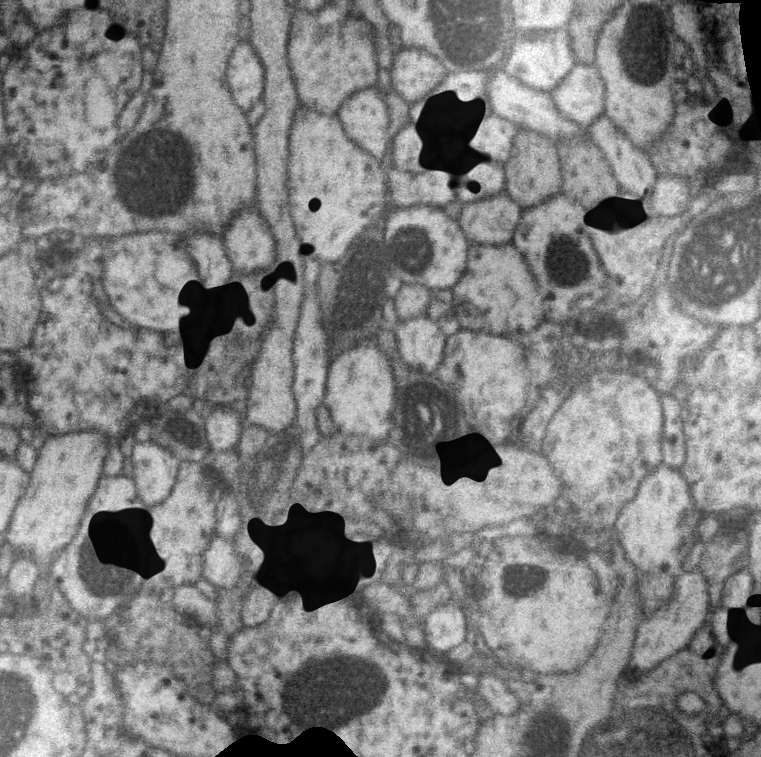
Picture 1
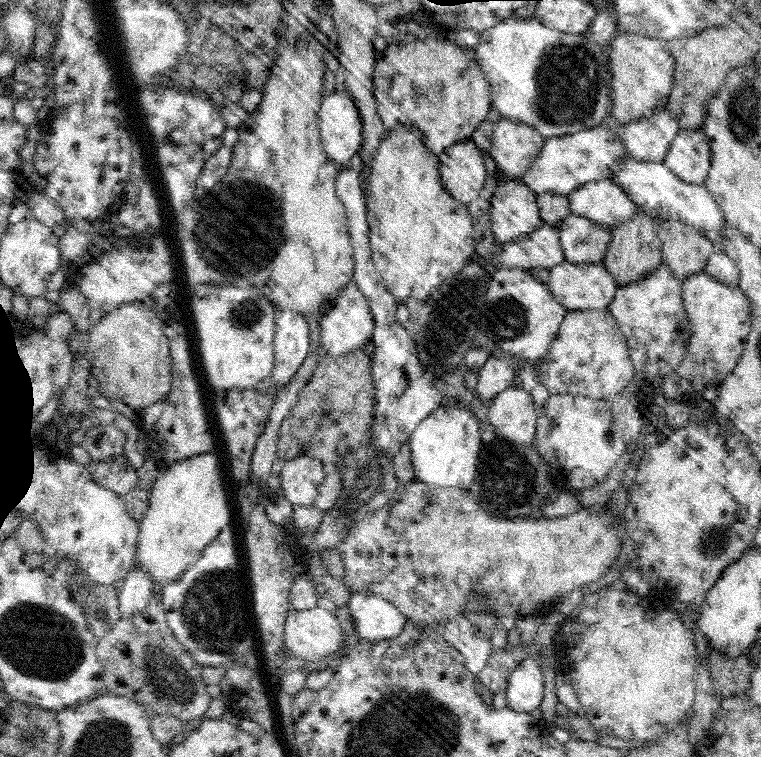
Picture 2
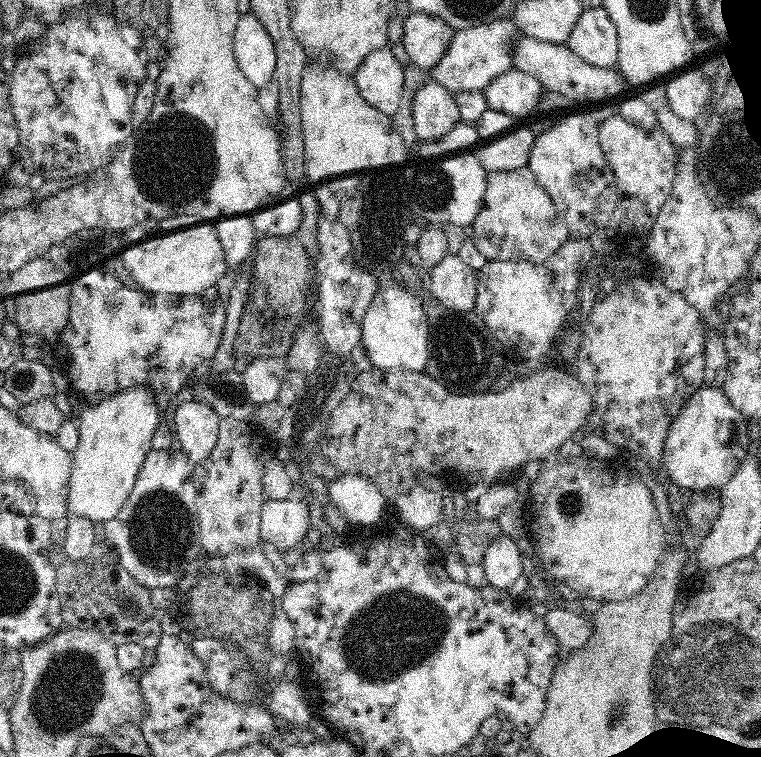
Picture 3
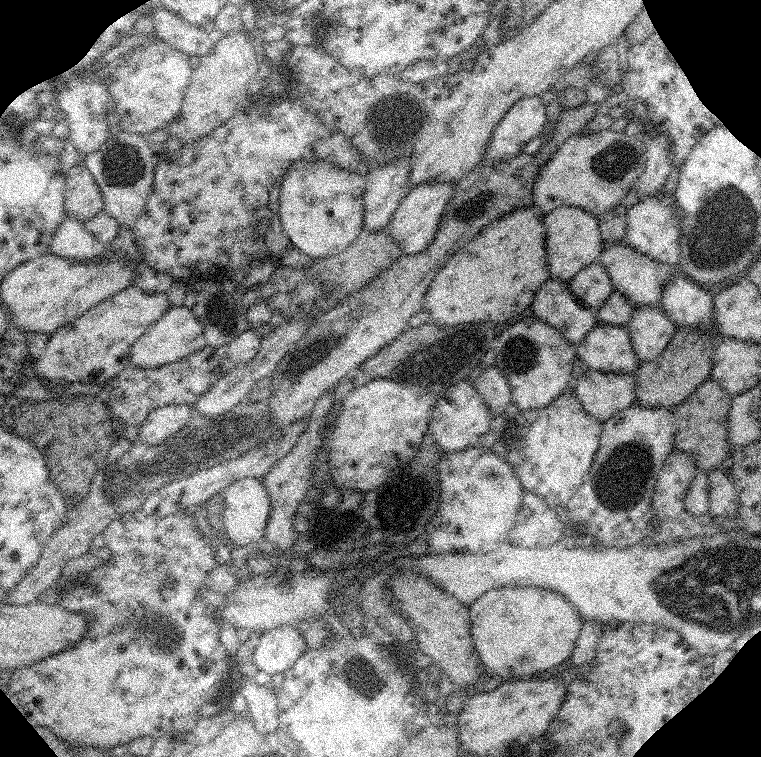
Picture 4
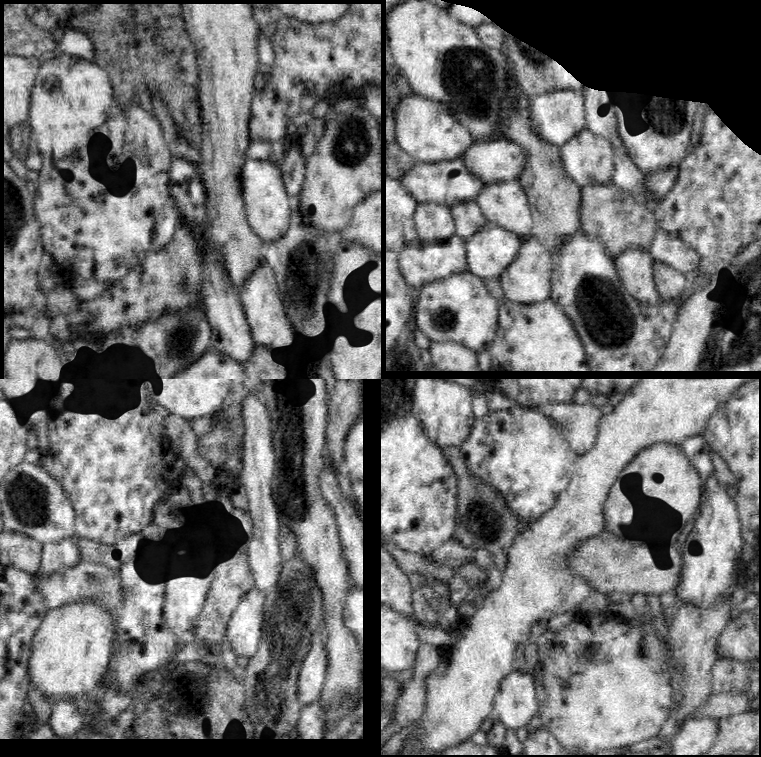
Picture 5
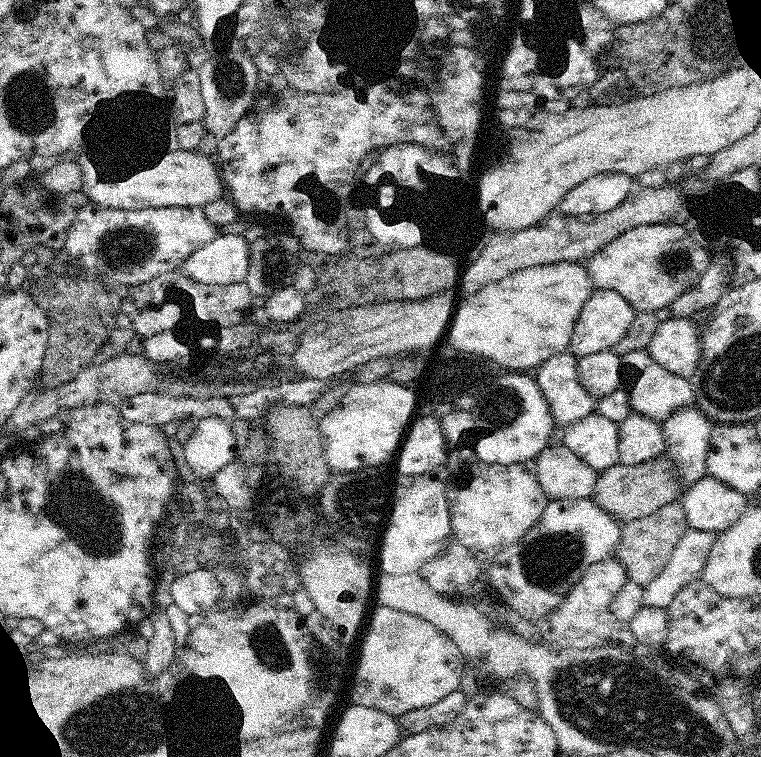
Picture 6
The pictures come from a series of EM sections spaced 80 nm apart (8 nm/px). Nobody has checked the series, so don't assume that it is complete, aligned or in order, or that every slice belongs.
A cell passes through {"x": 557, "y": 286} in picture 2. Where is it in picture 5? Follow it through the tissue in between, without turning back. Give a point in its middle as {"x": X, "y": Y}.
{"x": 528, "y": 280}

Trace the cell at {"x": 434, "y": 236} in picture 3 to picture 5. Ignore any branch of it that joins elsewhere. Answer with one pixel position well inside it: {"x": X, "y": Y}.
{"x": 448, "y": 357}

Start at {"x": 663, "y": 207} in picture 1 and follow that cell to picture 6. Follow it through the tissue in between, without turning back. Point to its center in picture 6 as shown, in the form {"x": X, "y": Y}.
{"x": 649, "y": 626}

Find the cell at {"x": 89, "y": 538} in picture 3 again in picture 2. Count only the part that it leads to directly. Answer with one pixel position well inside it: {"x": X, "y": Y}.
{"x": 134, "y": 596}

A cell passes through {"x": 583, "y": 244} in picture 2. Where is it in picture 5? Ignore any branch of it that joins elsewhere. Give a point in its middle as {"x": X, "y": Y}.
{"x": 493, "y": 249}

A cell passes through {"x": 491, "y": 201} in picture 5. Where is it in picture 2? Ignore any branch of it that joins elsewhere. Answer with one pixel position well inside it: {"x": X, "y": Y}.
{"x": 606, "y": 203}

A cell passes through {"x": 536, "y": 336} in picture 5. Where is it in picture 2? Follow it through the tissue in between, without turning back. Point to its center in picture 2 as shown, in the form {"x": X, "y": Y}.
{"x": 590, "y": 358}

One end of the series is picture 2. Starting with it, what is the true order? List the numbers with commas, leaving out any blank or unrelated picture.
2, 3, 1, 6, 4, 5

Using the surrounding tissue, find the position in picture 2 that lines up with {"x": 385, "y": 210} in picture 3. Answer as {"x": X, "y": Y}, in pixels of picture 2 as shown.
{"x": 453, "y": 330}

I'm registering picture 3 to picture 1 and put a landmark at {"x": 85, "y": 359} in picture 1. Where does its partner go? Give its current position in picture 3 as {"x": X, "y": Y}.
{"x": 117, "y": 333}

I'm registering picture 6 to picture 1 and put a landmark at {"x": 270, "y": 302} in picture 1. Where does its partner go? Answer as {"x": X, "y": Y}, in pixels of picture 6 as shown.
{"x": 433, "y": 305}

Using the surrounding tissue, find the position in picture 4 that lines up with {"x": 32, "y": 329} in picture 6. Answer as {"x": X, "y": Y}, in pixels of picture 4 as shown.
{"x": 31, "y": 465}

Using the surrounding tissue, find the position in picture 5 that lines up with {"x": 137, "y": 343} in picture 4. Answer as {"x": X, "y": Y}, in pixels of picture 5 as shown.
{"x": 170, "y": 598}

